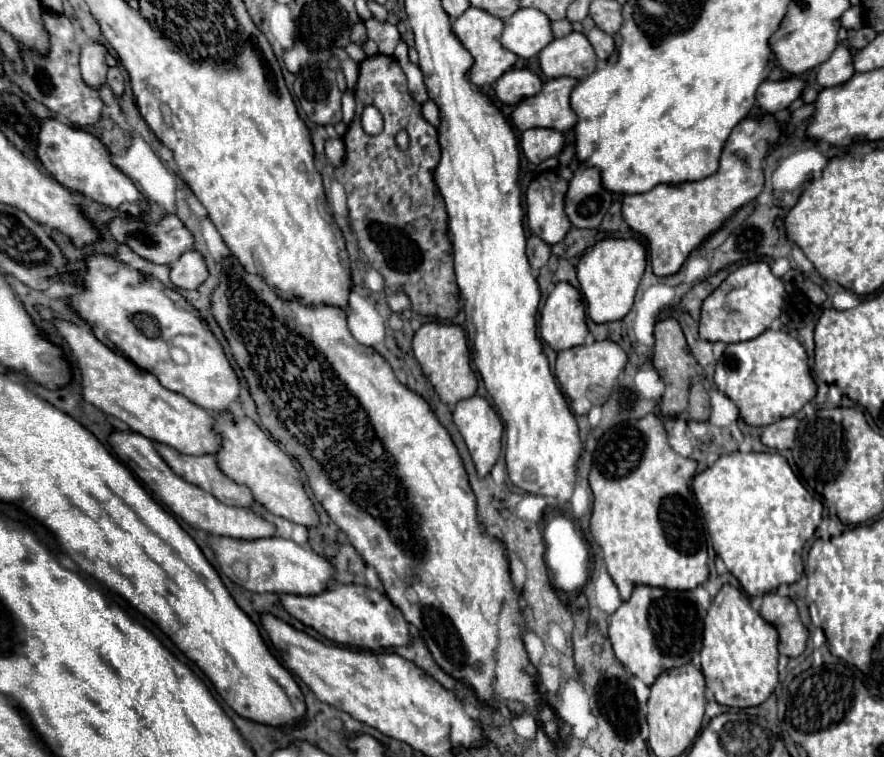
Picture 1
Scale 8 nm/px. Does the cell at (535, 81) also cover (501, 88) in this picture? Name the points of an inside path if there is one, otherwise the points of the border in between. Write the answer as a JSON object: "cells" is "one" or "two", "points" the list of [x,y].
{"cells":"one","points":[[509,81]]}

